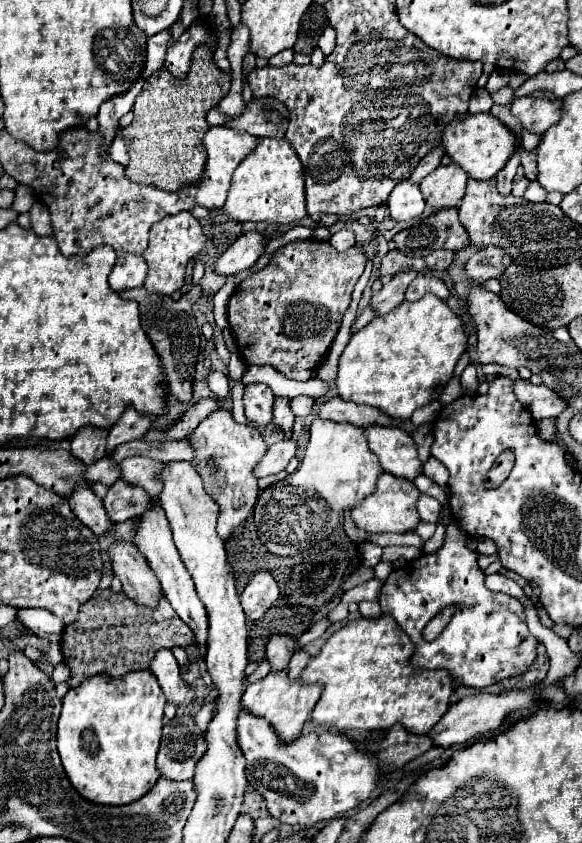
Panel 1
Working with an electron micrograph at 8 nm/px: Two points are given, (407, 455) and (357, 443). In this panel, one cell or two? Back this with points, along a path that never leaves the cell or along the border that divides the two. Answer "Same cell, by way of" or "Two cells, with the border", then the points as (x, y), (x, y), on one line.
Two cells, with the border (361, 427), (365, 438), (367, 438), (369, 448), (377, 455), (384, 471)

